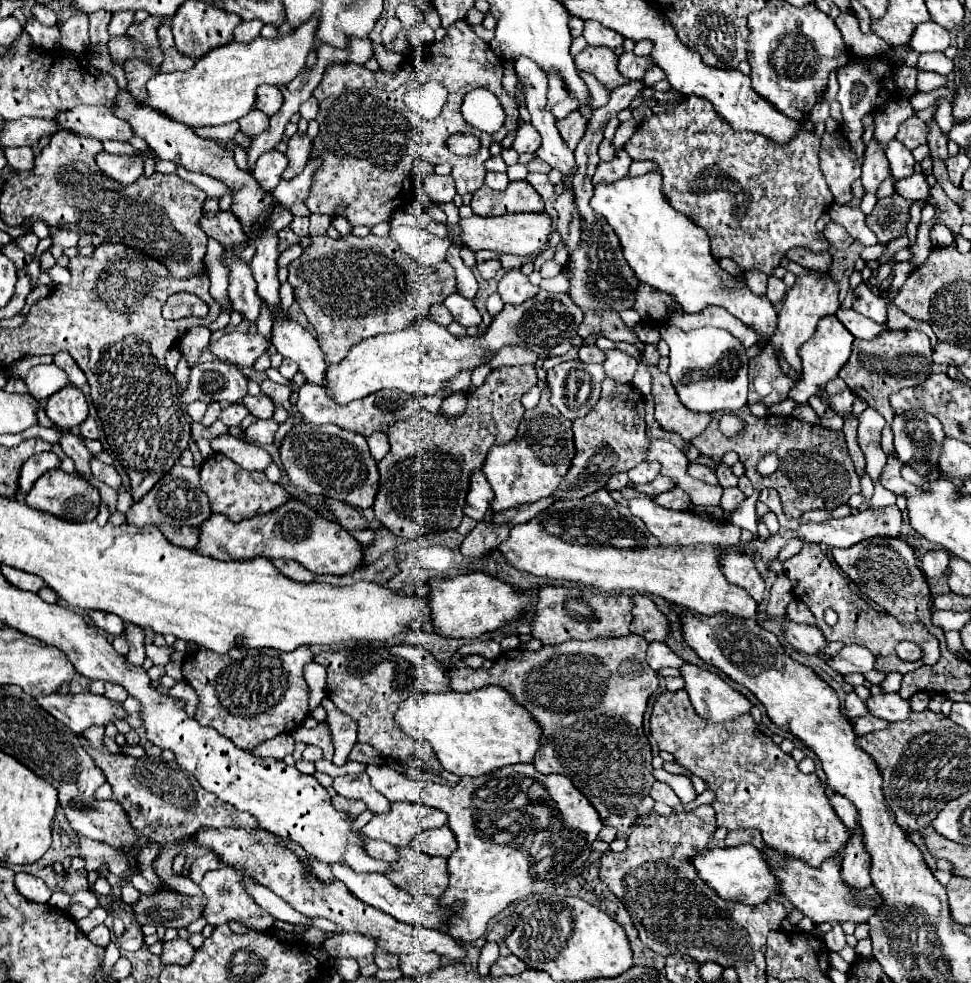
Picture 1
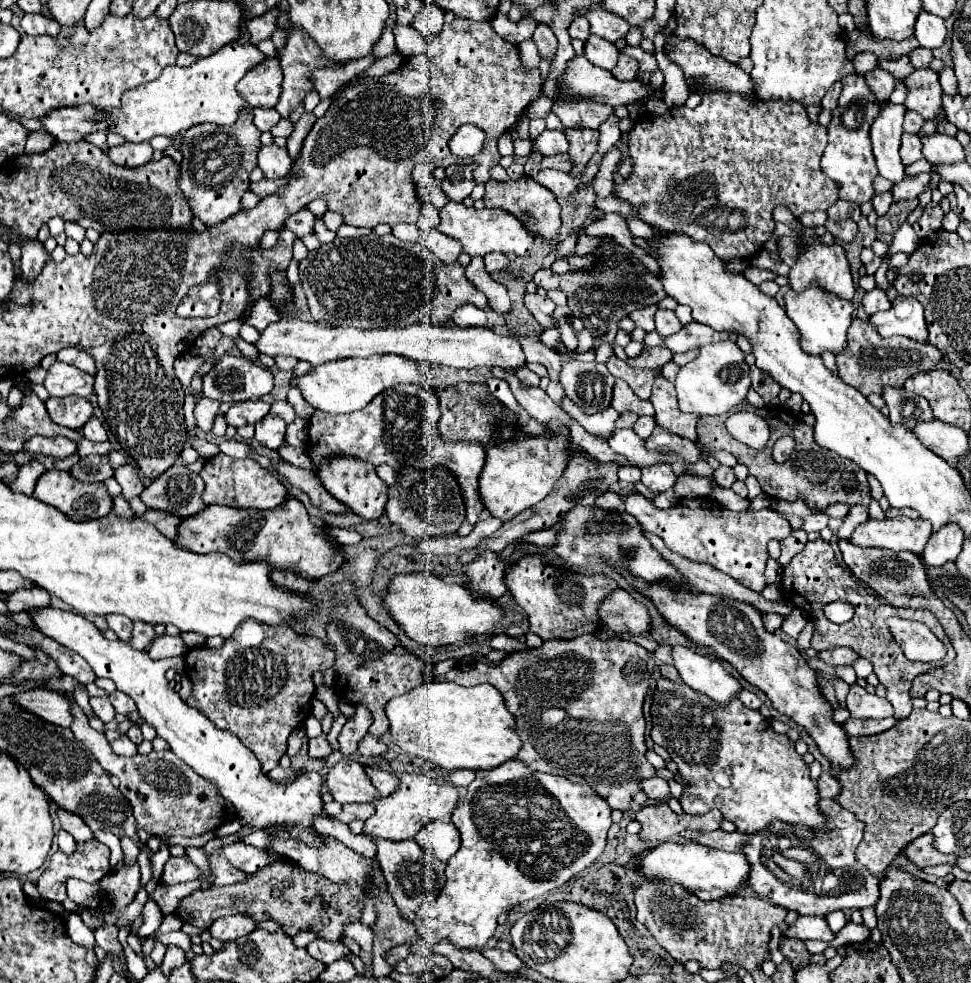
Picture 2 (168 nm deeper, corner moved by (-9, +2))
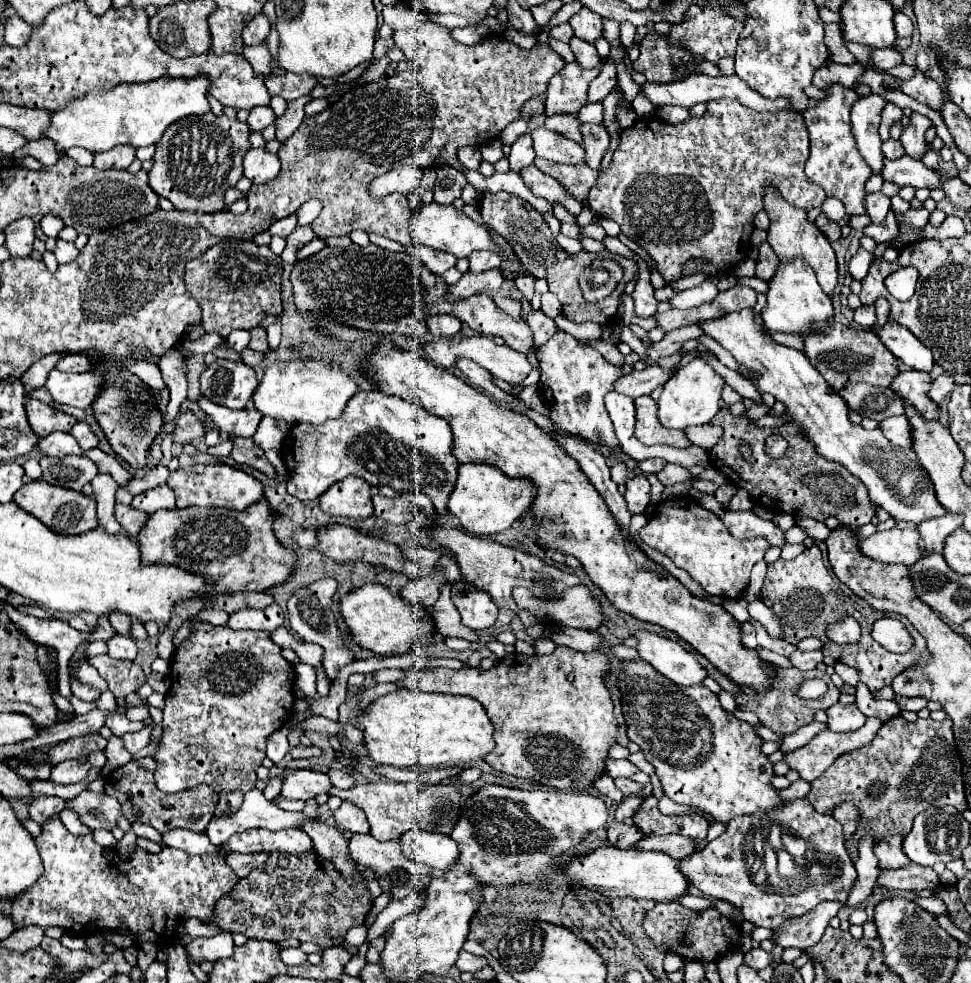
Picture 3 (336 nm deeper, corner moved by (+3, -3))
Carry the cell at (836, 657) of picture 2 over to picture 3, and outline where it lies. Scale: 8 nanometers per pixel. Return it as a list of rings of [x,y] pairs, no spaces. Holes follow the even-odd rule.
[[[794,651],[792,655],[788,655],[790,663],[800,669],[800,671],[810,671],[816,669],[816,665],[822,661],[822,651],[812,651],[812,653],[802,653],[802,651]]]

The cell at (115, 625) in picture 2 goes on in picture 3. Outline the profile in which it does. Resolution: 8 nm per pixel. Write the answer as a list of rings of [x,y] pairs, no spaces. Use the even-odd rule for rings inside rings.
[[[114,635],[110,641],[108,641],[108,655],[112,659],[126,659],[126,661],[134,661],[136,657],[136,643],[130,639],[130,637],[124,637],[124,635]]]

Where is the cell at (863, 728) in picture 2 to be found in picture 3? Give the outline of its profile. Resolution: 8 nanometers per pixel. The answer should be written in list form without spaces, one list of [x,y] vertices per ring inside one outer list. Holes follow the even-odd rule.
[[[868,717],[862,729],[850,731],[850,733],[834,733],[830,729],[818,733],[808,745],[786,753],[784,761],[790,769],[798,771],[800,779],[814,781],[824,773],[826,767],[830,767],[840,755],[860,749],[862,745],[870,743],[880,729],[882,721],[878,717]]]

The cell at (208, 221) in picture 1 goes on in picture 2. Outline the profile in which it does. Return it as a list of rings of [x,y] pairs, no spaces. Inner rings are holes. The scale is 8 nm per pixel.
[[[242,110],[236,124],[228,128],[216,124],[198,124],[180,136],[180,150],[184,154],[180,164],[180,190],[184,192],[192,214],[208,228],[212,228],[212,224],[220,224],[220,220],[228,220],[228,216],[234,216],[242,210],[240,198],[250,186],[248,174],[252,168],[256,168],[256,154],[262,148],[260,134],[262,132],[252,122],[252,112]]]

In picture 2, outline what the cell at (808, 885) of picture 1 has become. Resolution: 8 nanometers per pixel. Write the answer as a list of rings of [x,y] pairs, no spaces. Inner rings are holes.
[[[820,800],[820,810],[828,816],[828,824],[822,832],[774,822],[768,830],[750,836],[750,844],[742,850],[752,866],[748,886],[772,904],[808,916],[826,916],[834,910],[854,912],[876,906],[876,900],[880,898],[880,880],[854,858],[854,850],[862,840],[864,824],[860,824],[852,812],[840,808],[836,800]],[[784,836],[792,840],[794,848],[808,850],[810,856],[804,858],[804,862],[786,858],[778,848],[778,840]]]

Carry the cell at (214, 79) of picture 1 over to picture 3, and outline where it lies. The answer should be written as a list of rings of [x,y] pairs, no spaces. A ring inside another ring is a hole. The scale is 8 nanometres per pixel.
[[[162,77],[150,83],[116,85],[116,89],[92,89],[84,97],[72,101],[64,109],[58,109],[50,117],[50,127],[44,137],[54,141],[58,153],[66,153],[70,147],[82,147],[90,153],[102,153],[118,143],[132,147],[154,145],[160,141],[164,129],[188,115],[204,115],[210,111],[206,101],[210,81],[206,77],[196,79],[170,79]]]

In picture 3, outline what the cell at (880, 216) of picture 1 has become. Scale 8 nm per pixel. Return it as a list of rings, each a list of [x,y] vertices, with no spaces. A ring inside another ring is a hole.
[[[890,211],[890,213],[886,215],[884,223],[880,223],[880,225],[872,225],[872,223],[870,223],[870,225],[864,229],[864,233],[866,233],[868,237],[872,237],[876,243],[886,243],[886,241],[894,239],[894,237],[898,235],[896,213]]]

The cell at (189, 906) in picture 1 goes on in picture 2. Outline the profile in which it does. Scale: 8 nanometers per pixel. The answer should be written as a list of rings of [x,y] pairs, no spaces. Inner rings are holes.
[[[278,860],[268,864],[268,868],[252,874],[246,882],[232,886],[210,886],[208,890],[196,890],[182,898],[180,906],[174,910],[174,916],[184,924],[196,928],[210,928],[214,920],[238,912],[246,912],[256,920],[276,920],[284,934],[294,936],[300,930],[314,930],[324,940],[340,940],[342,926],[346,922],[360,920],[362,910],[362,888],[358,884],[334,884],[320,874],[300,870],[288,860]]]

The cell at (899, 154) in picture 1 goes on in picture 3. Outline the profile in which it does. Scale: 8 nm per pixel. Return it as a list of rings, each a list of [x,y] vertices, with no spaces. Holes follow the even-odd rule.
[[[888,139],[886,143],[882,143],[882,153],[888,157],[888,159],[898,159],[904,155],[904,147],[900,145],[898,139]]]

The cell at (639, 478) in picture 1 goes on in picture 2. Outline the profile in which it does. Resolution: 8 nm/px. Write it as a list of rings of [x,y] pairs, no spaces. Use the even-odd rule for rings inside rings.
[[[654,464],[648,468],[642,468],[642,484],[648,486],[650,490],[666,492],[668,488],[672,488],[674,480],[676,480],[676,474],[668,464]]]

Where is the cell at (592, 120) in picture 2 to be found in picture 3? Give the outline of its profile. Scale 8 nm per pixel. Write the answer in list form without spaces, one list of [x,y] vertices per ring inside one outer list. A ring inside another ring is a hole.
[[[602,61],[596,69],[584,69],[580,63],[566,63],[556,77],[552,77],[546,91],[546,115],[572,113],[576,115],[586,105],[588,83],[600,73]]]

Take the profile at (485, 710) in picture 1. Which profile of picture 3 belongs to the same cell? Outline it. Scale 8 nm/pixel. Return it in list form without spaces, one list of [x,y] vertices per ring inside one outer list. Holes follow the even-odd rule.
[[[398,689],[384,697],[378,697],[370,703],[366,711],[358,715],[360,725],[364,727],[364,747],[370,759],[378,765],[394,767],[424,767],[434,769],[438,765],[470,765],[472,761],[484,759],[492,751],[492,723],[480,703],[472,697],[460,695],[440,695],[440,693],[418,693],[412,689]]]

